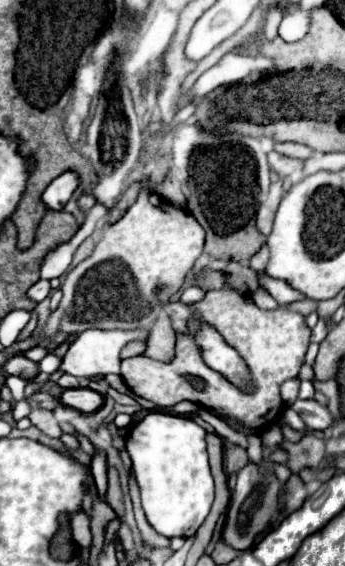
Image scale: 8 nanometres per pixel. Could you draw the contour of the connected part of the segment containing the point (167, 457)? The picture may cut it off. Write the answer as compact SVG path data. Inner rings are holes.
M150 412L128 434L128 452L150 526L167 538L194 536L206 520L214 500L206 430L188 416Z

